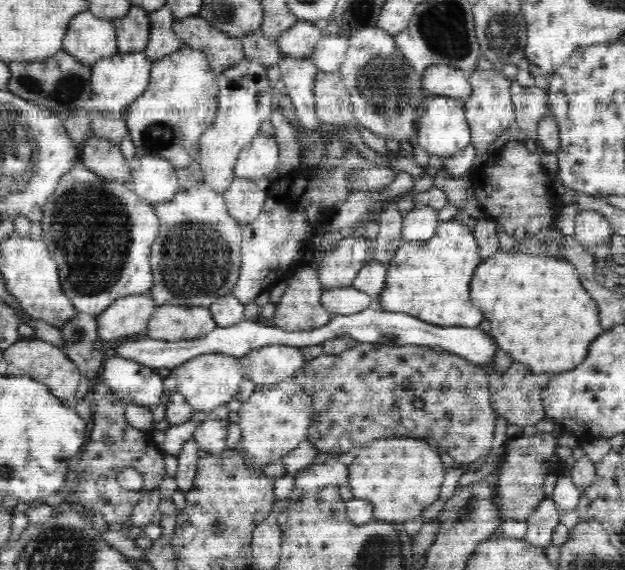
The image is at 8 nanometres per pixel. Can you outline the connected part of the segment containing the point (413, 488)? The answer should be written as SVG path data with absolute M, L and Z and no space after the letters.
M381 438L354 453L354 462L348 466L348 486L354 498L373 504L374 520L401 524L418 517L423 509L440 498L447 467L438 449L428 443L417 438Z

